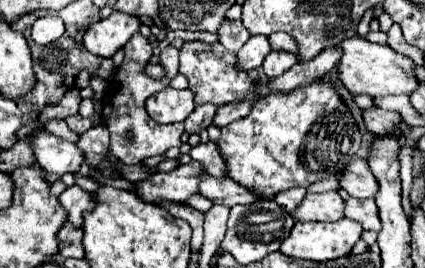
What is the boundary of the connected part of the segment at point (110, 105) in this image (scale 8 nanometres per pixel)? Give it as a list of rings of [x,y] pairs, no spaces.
[[[137,32],[124,46],[124,64],[118,68],[118,76],[112,76],[104,102],[102,102],[102,120],[108,126],[112,140],[110,140],[110,150],[118,160],[124,164],[140,164],[148,156],[164,154],[172,146],[180,146],[182,140],[180,136],[185,132],[184,123],[158,124],[152,120],[146,112],[146,100],[150,94],[156,94],[164,88],[170,86],[170,80],[178,74],[180,50],[172,44],[168,44],[160,53],[159,63],[166,66],[166,76],[162,80],[152,80],[150,76],[144,74],[144,66],[150,62],[154,50],[150,42],[141,32]]]

